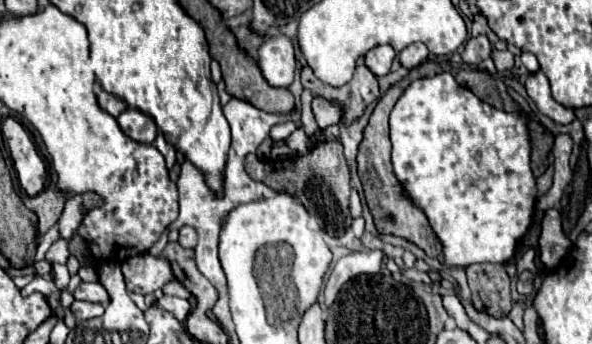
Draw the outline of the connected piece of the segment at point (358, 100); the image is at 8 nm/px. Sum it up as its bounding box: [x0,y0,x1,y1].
[301,65,381,127]

